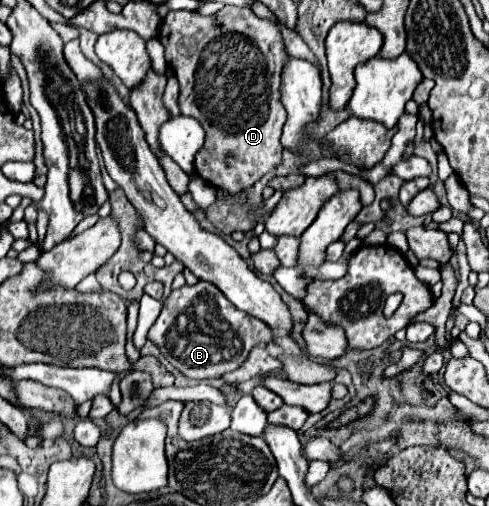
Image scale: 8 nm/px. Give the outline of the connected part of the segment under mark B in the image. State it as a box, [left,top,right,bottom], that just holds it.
[148,280,272,380]

